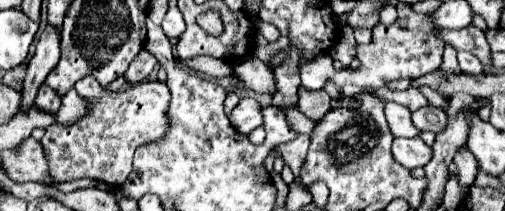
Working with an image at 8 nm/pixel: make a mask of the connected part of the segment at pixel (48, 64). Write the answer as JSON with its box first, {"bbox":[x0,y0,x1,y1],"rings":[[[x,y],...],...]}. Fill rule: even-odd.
{"bbox":[20,24,60,112],"rings":[[[48,24],[44,34],[40,34],[34,56],[28,62],[28,72],[26,72],[24,86],[22,86],[24,98],[22,98],[20,112],[26,112],[34,104],[40,84],[46,80],[46,76],[58,64],[58,60],[60,60],[60,30]]]}

